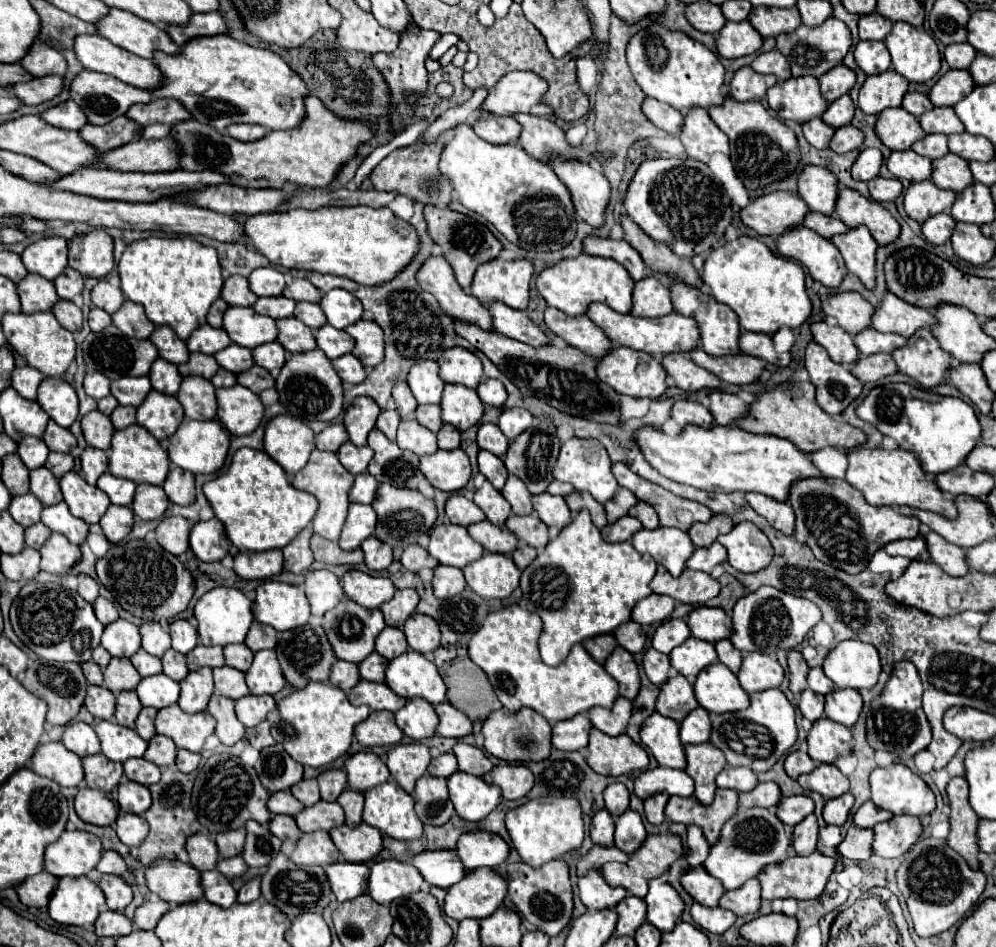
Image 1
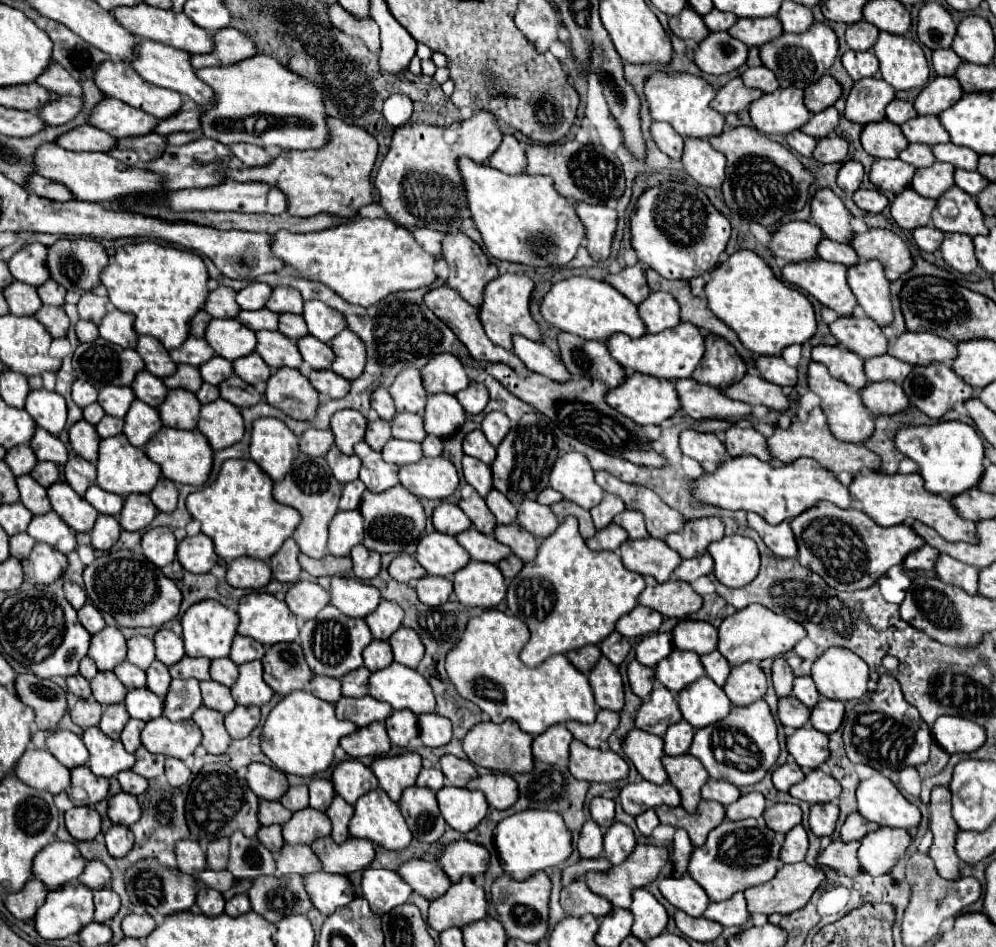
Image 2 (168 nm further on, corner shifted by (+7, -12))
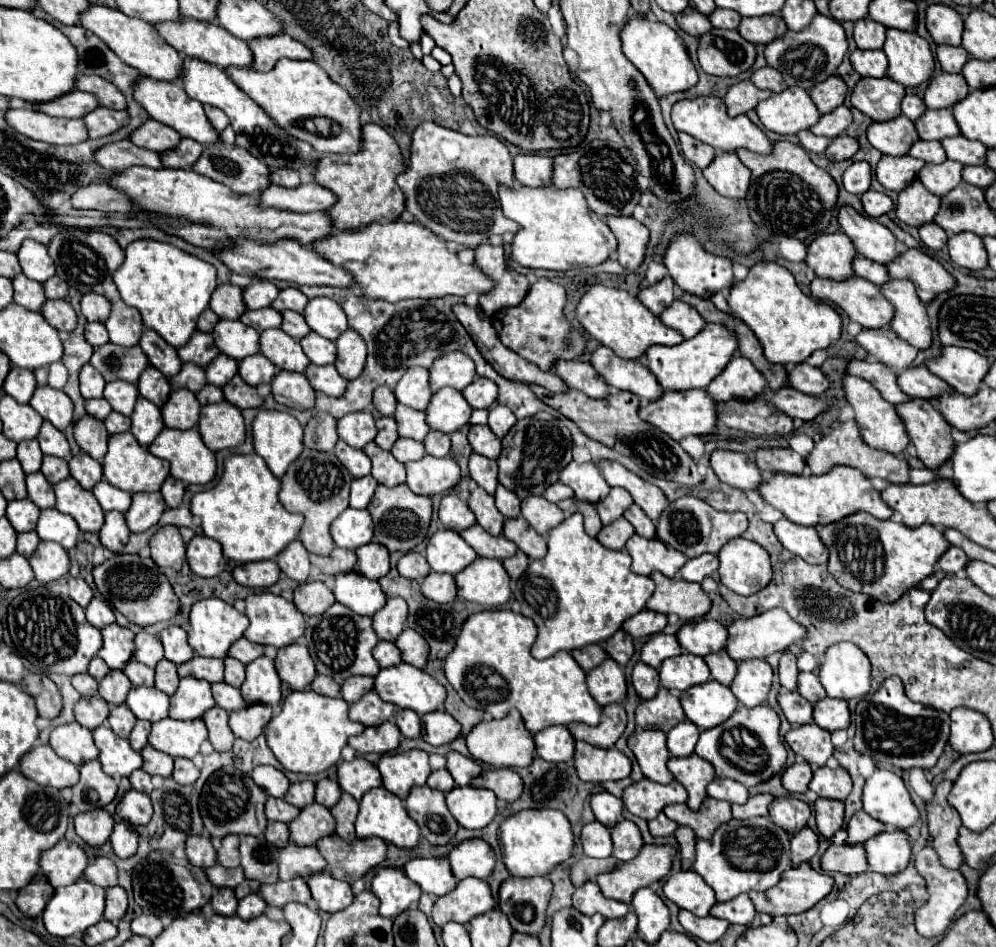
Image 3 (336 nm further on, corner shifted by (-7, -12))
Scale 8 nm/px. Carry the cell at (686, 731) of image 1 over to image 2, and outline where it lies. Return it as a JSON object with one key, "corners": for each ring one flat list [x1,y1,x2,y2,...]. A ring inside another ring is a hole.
{"corners":[[679,721,673,727,669,727,667,737,663,737,667,755,689,753,689,743,693,741,693,735,695,735,695,729,687,721]]}

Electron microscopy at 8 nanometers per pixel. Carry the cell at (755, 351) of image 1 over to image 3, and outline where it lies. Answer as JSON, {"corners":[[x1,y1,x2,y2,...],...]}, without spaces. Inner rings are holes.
{"corners":[[799,363,799,365,791,367,789,369,789,381,791,381,793,389,807,393,807,395,815,395,815,397,823,395,829,389,829,381,823,375,823,371,815,369,807,363]]}

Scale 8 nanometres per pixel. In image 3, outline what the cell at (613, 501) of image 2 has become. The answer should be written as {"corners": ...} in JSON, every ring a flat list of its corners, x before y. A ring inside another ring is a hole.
{"corners":[[613,487,613,489,609,491,607,499,603,499,603,501,597,503,597,511,599,511,599,515,601,515,603,525,609,525,611,521,619,519,619,517,623,515,623,511,625,511,631,503,633,503,633,499,631,499,631,495,629,495,625,489]]}

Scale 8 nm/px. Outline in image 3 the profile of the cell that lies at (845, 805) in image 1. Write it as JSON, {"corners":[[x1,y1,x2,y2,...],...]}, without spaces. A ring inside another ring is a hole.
{"corners":[[817,799,815,801,815,819,817,829,823,837,833,837,837,829,843,825,843,801,835,799]]}

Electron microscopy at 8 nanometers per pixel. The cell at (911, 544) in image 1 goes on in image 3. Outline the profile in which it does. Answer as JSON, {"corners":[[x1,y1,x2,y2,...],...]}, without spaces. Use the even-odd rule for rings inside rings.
{"corners":[[949,547,945,555,939,559,939,567,945,573,959,573,967,567,967,563,969,563,969,557,959,547]]}

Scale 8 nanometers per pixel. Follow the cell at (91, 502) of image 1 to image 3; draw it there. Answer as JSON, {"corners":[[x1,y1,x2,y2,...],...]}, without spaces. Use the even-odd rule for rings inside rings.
{"corners":[[73,477,53,485,53,491,57,497,57,511,71,515,83,533,97,533,103,527,103,509,99,501,91,491,83,489]]}

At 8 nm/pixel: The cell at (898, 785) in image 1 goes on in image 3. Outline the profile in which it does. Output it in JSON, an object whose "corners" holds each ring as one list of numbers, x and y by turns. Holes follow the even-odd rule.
{"corners":[[875,769,865,781,861,799,863,811,889,827,907,829,919,821,919,811,915,809,901,775,895,771]]}

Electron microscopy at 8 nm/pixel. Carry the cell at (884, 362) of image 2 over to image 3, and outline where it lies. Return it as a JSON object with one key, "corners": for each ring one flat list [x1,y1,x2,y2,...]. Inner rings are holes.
{"corners":[[911,367,905,373,899,375,899,387,915,399,927,399,927,401,935,401,939,399,939,395,943,395,943,391,951,391,951,385,947,385,943,379,939,379,937,375,933,375,931,371,927,371,927,367]]}

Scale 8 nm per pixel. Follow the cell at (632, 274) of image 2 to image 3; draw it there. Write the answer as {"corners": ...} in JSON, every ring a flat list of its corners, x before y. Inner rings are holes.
{"corners":[[665,277,663,281,659,281,657,285,649,287,649,289,643,289,639,293,639,299,647,305,647,309,653,313,653,315,661,315,673,301,675,301,675,295,673,295,673,289,675,289,675,281,671,277]]}

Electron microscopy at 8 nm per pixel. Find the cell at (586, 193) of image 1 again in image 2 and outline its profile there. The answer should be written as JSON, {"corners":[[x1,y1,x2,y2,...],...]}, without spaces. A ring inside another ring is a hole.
{"corners":[[573,201,573,207,585,227,587,233,587,251,593,259,603,261,609,257,611,251,611,239,615,233,615,219,617,211,609,205,591,205,591,203,577,203]]}

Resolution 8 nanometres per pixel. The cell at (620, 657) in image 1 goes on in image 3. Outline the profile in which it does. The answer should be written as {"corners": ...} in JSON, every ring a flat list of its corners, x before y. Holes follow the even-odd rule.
{"corners":[[607,657,599,667,587,673,587,689,595,701,605,707,609,703,623,703,627,693,627,681,619,665]]}

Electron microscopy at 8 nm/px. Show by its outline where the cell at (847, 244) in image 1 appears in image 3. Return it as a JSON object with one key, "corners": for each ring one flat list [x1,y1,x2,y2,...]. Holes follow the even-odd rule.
{"corners":[[893,279,881,287,881,293,895,305,891,329,909,345,917,349,929,349,933,341,933,329,927,309,919,301,913,283]]}

